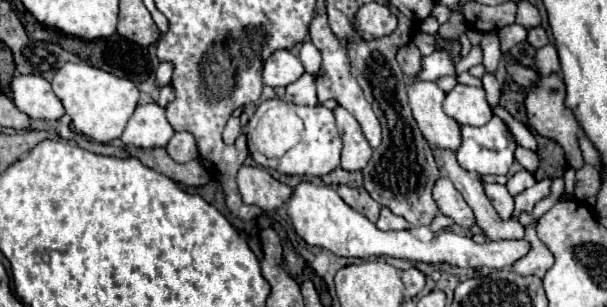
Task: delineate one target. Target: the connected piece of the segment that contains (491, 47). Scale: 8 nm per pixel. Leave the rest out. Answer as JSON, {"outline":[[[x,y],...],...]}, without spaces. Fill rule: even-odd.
{"outline":[[[485,32],[480,42],[482,54],[484,54],[484,66],[488,72],[496,72],[502,52],[500,52],[500,42],[496,32]]]}

